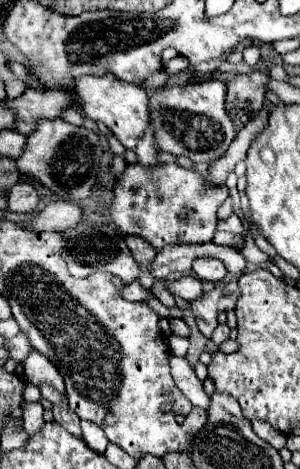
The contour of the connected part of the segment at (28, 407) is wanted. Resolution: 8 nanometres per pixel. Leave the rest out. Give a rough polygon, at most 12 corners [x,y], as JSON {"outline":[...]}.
{"outline":[[40,402],[24,404],[24,430],[36,434],[44,426],[44,410]]}

